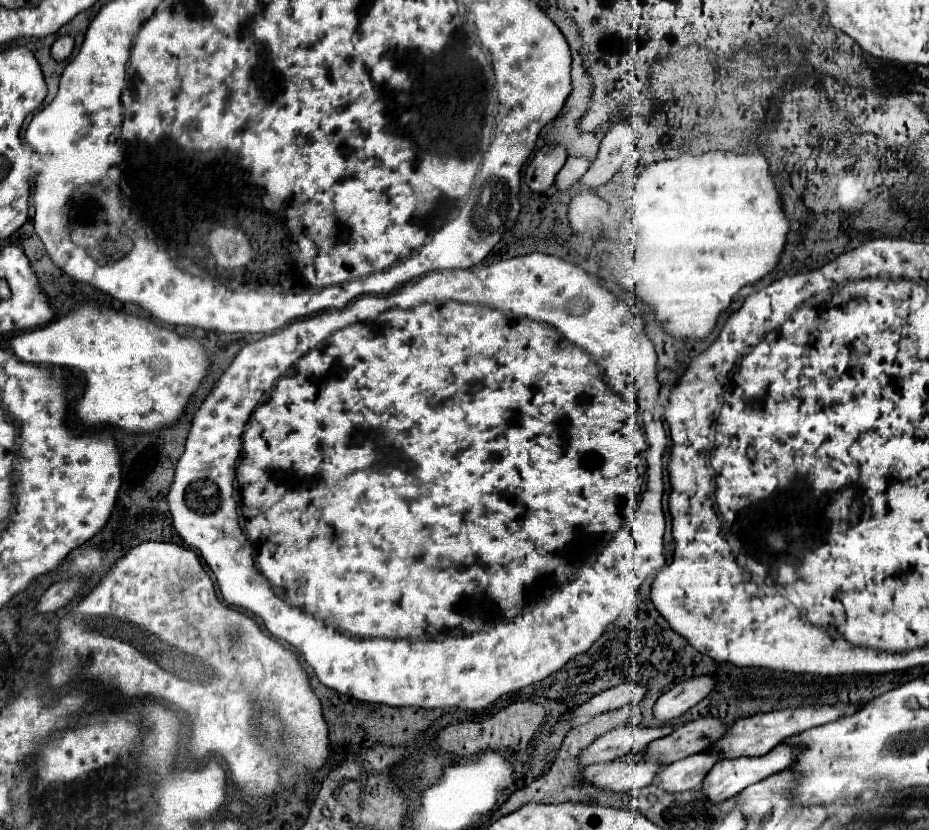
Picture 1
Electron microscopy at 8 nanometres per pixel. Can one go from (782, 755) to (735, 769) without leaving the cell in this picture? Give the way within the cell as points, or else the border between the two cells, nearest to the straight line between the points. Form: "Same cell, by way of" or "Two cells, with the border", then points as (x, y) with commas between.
Same cell, by way of (759, 768)

